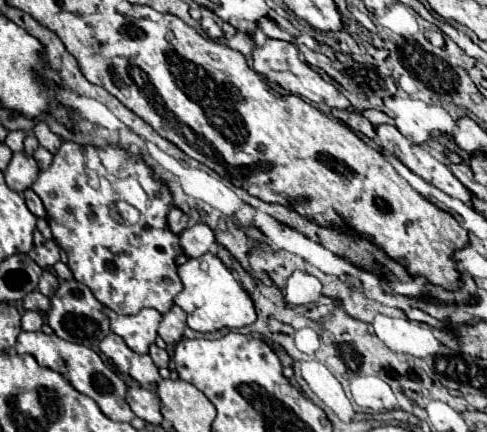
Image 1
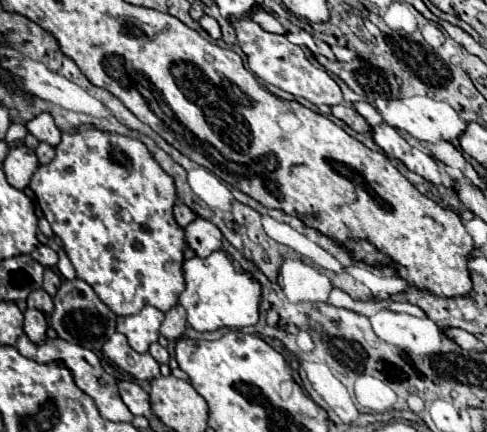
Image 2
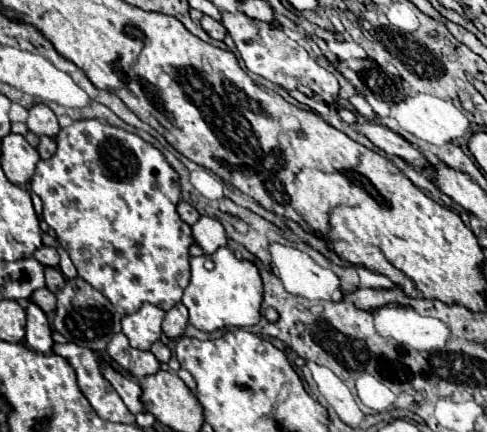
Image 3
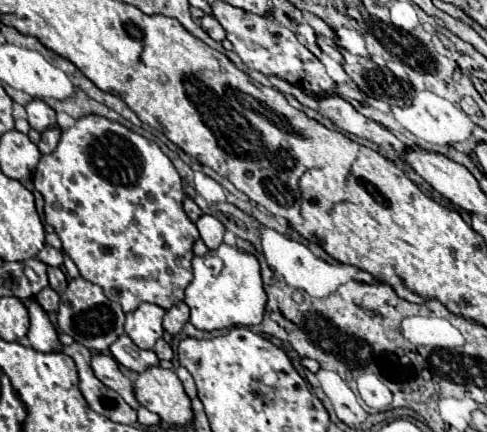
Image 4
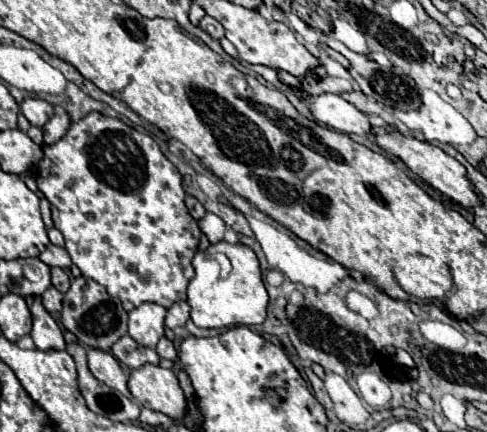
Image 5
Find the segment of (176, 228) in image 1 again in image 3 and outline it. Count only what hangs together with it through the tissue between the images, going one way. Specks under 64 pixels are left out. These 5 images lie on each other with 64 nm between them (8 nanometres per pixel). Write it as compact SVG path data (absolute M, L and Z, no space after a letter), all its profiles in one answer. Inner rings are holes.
M180 202L180 204L178 204L178 216L180 216L180 220L184 220L184 222L190 224L190 226L200 218L198 210L196 210L194 206L186 204L186 202Z

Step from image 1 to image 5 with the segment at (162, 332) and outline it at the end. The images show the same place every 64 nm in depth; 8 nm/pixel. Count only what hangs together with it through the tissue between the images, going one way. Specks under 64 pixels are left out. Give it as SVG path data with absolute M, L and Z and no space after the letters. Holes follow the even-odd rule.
M176 302L176 304L172 304L168 308L164 324L174 330L178 326L184 326L188 322L188 318L190 318L190 306L188 306L188 302Z

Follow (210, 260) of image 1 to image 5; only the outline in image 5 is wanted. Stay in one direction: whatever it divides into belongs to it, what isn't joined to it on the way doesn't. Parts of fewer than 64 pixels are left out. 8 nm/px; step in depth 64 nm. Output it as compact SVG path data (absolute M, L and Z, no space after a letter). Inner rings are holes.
M218 242L214 246L208 246L208 254L222 252L228 256L232 264L232 272L228 278L220 276L194 276L188 284L188 298L190 304L190 316L192 322L198 328L230 328L230 326L252 326L262 324L266 320L266 308L268 308L268 292L262 282L260 264L256 254L242 244L228 244Z

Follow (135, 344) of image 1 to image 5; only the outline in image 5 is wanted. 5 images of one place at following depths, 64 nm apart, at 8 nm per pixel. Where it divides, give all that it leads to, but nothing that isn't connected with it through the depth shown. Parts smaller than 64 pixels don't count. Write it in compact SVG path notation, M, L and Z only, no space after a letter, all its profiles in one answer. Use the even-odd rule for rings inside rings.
M140 304L128 312L128 334L142 346L154 348L164 334L164 316L166 308L160 304Z

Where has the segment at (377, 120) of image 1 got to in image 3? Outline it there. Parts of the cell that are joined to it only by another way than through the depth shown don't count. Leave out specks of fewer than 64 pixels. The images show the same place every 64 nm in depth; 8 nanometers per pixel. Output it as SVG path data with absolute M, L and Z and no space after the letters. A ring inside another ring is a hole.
M355 94L352 99L349 99L349 101L357 110L357 112L363 115L366 120L372 121L376 118L376 114L373 111L372 107L362 95Z

